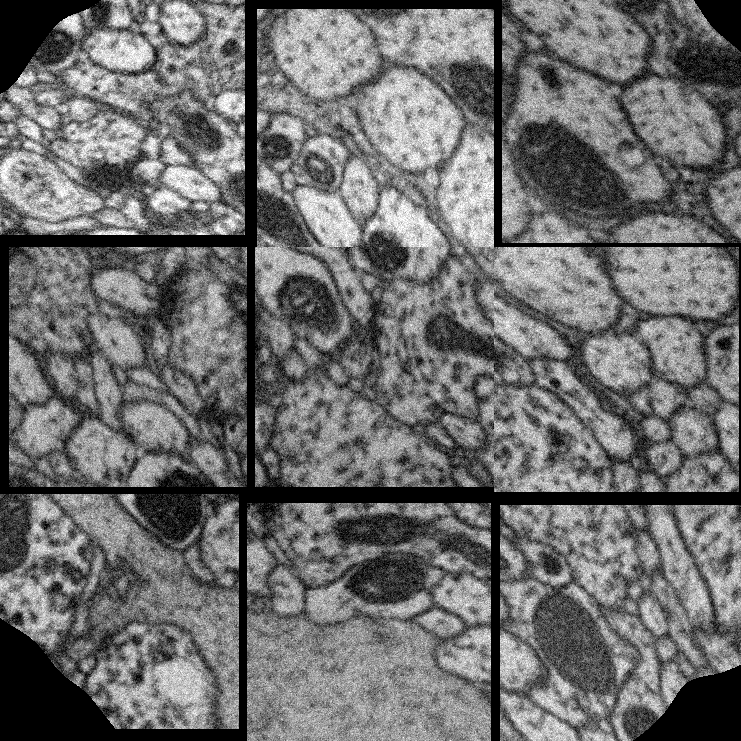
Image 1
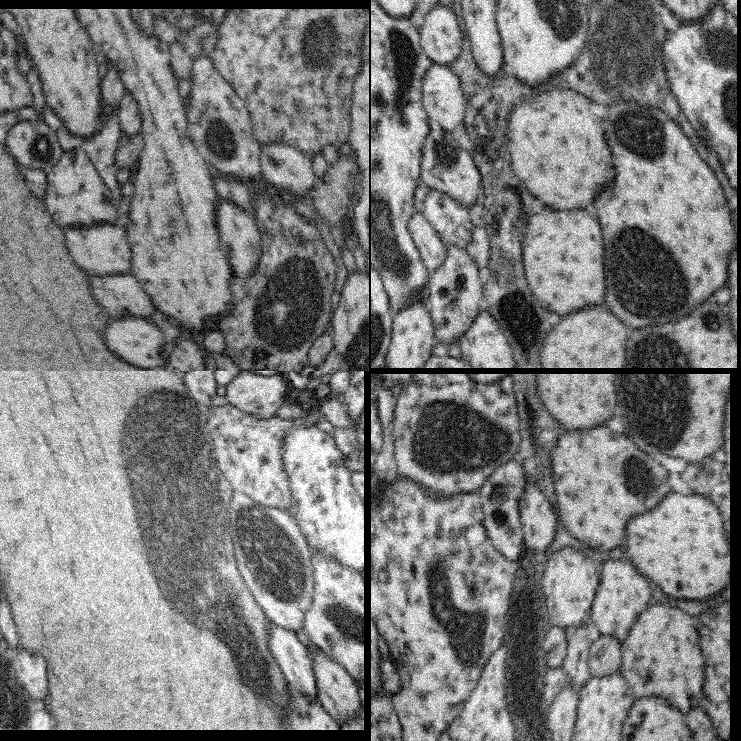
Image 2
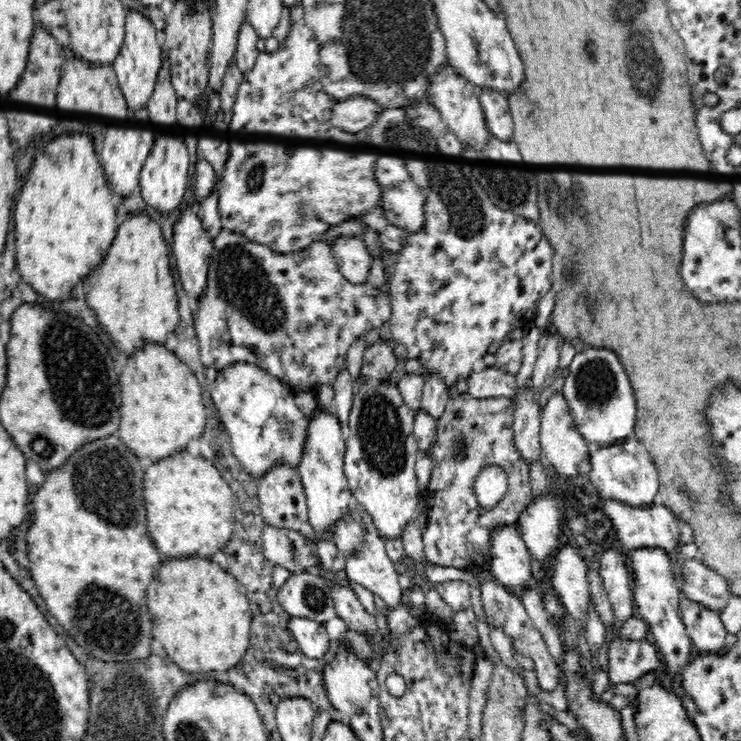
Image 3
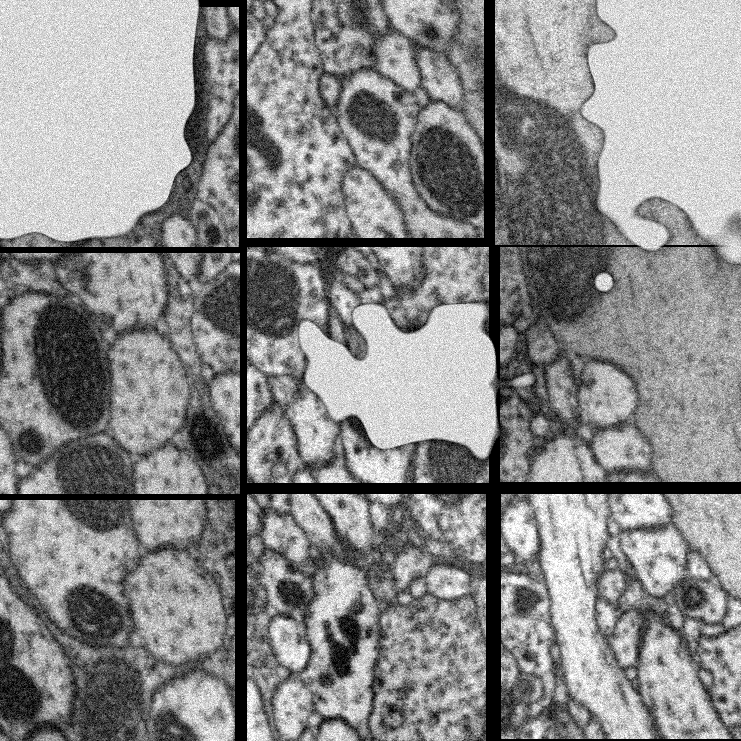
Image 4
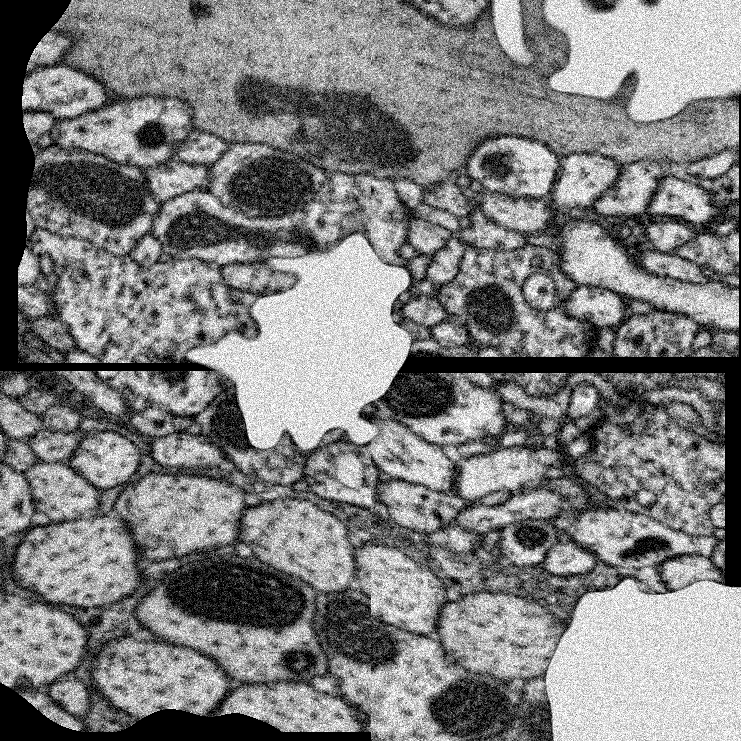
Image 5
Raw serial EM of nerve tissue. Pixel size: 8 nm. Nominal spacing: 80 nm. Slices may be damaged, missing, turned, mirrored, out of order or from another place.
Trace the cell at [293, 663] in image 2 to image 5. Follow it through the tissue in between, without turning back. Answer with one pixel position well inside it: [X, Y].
[200, 147]

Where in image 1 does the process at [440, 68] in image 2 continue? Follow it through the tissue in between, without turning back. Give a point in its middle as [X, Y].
[232, 104]

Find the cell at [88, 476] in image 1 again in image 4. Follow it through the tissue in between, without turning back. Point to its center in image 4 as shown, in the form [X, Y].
[623, 449]

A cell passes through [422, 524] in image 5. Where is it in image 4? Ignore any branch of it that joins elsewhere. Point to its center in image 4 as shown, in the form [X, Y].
[271, 460]

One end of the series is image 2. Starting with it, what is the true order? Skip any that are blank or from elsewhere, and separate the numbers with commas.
2, 4, 5, 3, 1

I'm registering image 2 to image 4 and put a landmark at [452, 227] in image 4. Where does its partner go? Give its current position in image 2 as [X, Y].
[263, 496]

